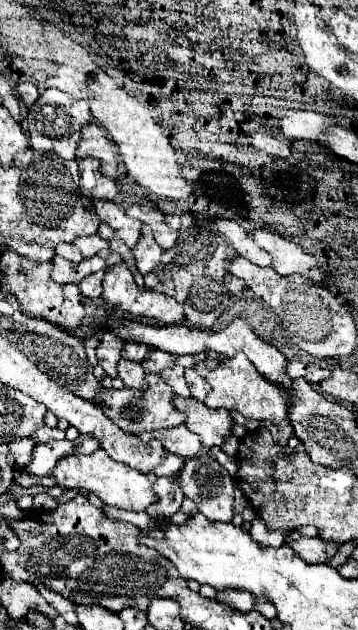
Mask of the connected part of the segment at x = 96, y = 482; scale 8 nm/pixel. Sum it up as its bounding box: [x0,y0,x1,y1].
[52,448,156,510]

